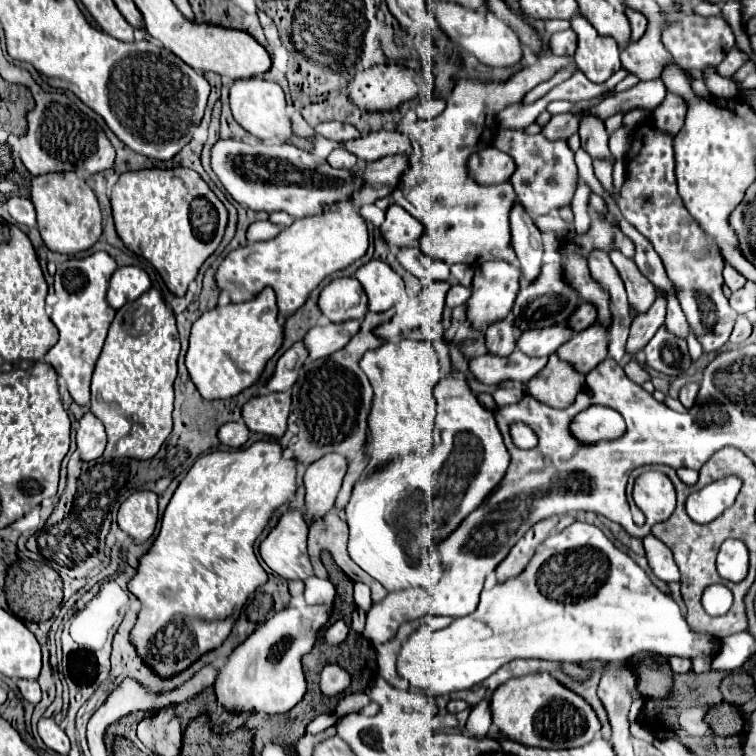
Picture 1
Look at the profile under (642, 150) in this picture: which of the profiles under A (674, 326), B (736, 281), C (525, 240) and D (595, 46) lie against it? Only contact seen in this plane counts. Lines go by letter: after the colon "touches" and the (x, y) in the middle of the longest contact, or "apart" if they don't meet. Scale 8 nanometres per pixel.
A: touches (683, 312)
B: touches (722, 274)
C: apart
D: apart

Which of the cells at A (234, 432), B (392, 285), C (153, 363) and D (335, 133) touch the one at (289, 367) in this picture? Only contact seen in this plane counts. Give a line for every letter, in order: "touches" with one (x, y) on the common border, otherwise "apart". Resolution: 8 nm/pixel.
A: apart
B: apart
C: apart
D: apart

